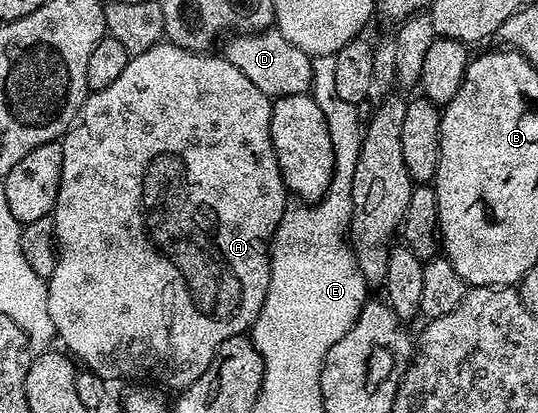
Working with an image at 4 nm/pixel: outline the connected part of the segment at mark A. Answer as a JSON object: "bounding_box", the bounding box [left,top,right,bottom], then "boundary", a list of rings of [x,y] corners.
{"bounding_box":[47,40,287,392],"boundary":[[[162,40],[157,45],[147,48],[147,52],[132,55],[127,68],[123,68],[123,73],[108,88],[94,90],[90,93],[83,104],[77,121],[70,126],[64,138],[60,139],[61,151],[63,152],[63,172],[59,180],[57,202],[53,206],[51,215],[53,219],[53,236],[57,247],[57,263],[55,264],[55,272],[47,279],[49,283],[47,308],[51,312],[51,321],[53,321],[57,329],[57,338],[59,342],[62,342],[60,345],[86,371],[98,374],[106,380],[113,380],[113,378],[157,377],[163,385],[174,386],[174,391],[180,392],[186,386],[195,384],[195,380],[199,380],[199,376],[203,376],[203,372],[207,372],[211,360],[215,360],[215,352],[219,348],[219,344],[223,344],[223,340],[231,340],[231,336],[236,334],[245,334],[252,327],[253,321],[259,316],[259,312],[263,308],[263,300],[267,296],[267,288],[269,287],[269,241],[277,230],[277,225],[287,205],[285,181],[279,172],[275,148],[271,144],[271,108],[273,103],[268,94],[259,92],[259,88],[255,88],[255,84],[251,84],[251,80],[247,80],[247,76],[243,76],[243,72],[239,72],[239,68],[235,68],[235,64],[231,64],[224,56],[217,55],[216,58],[215,55],[216,53],[213,52],[184,50],[174,46],[168,40]]]}

